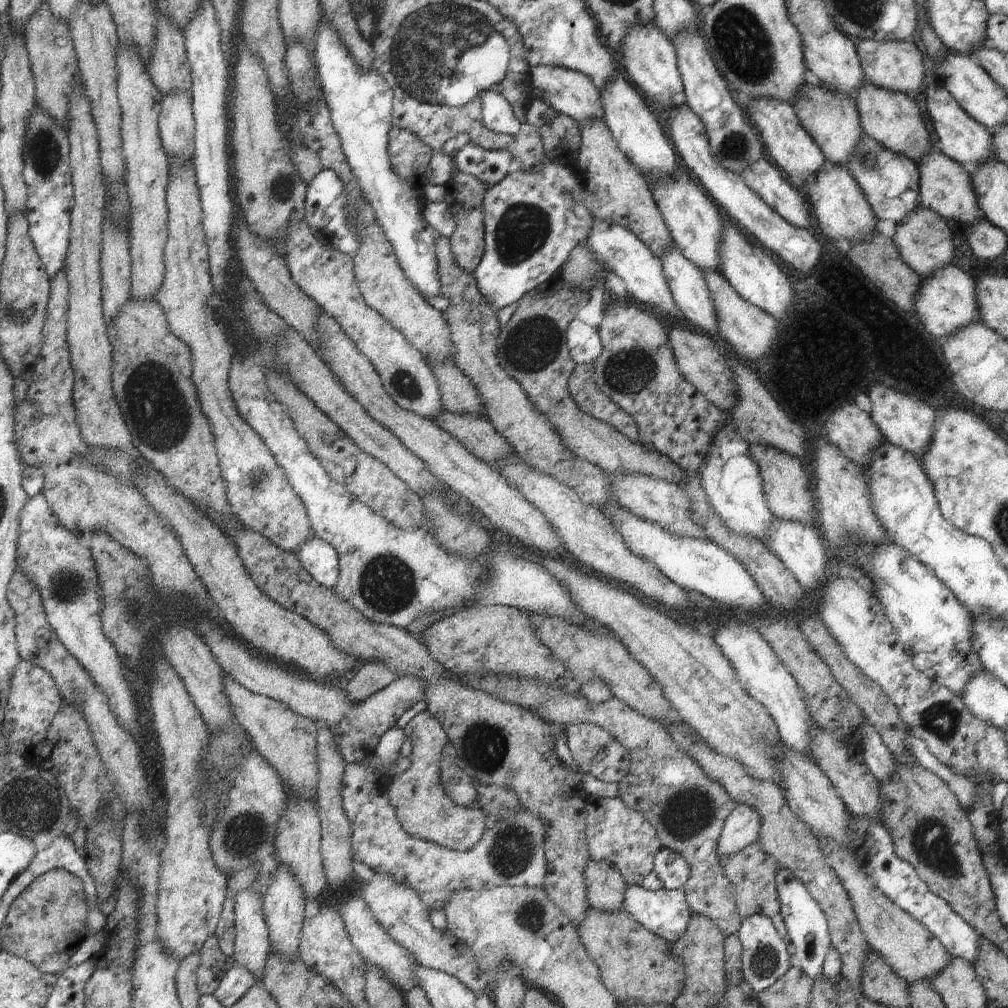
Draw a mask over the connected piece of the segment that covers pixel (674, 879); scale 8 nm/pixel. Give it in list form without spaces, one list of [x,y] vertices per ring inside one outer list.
[[[662,848],[656,853],[653,860],[653,871],[667,889],[683,888],[691,875],[689,864],[684,857],[666,848]]]

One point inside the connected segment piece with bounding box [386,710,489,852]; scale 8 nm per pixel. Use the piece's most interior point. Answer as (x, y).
(423, 809)

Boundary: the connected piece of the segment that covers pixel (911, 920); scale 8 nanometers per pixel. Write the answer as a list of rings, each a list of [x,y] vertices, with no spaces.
[[[828,837],[818,838],[818,846],[828,864],[833,868],[847,896],[851,897],[857,921],[869,946],[880,953],[886,964],[908,984],[918,979],[928,979],[942,972],[952,960],[952,956],[942,943],[908,912],[898,908],[887,896],[878,890],[862,868],[860,860],[850,849]]]

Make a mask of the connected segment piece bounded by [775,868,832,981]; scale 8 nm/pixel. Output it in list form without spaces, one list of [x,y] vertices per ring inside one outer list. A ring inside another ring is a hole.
[[[785,868],[777,870],[775,887],[778,891],[780,913],[787,928],[787,941],[796,947],[794,955],[800,960],[800,970],[814,981],[822,976],[825,956],[832,948],[826,915],[812,898],[808,889],[792,874],[791,870]]]

